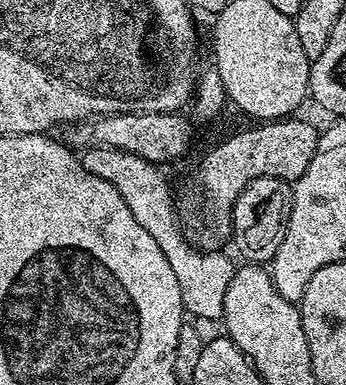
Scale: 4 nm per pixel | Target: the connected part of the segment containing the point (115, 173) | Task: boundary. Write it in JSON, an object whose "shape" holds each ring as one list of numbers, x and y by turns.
{"shape":[[103,147,85,148,82,160,86,171,118,187,118,195,126,199,126,207,130,207,134,219,138,219,138,223,142,223,142,227,150,231,154,243,162,247,162,255,166,255,170,268,178,278,178,291,182,291,185,314,192,316,193,313,204,321,219,322,224,316,226,289,230,287,230,279,236,274,237,266,232,265,231,259,224,253,199,253,184,238,185,230,181,221,179,223,176,219,176,209,172,206,172,191,168,187,167,179,164,178,165,170,153,161,142,159,142,155,130,155,130,151]]}

